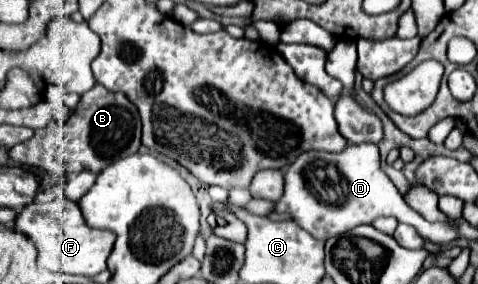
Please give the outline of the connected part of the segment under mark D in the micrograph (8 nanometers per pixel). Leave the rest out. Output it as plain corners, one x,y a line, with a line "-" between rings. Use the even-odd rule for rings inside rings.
352,144
346,152
302,152
290,170
284,174
284,194
276,202
276,214
290,214
292,220
310,232
316,240
326,242
330,236
342,234
360,224
372,224
380,216
394,216
398,222
410,224
430,242
448,244
458,238
458,232
442,222
426,222
414,212
398,188
380,168
380,154
376,144

